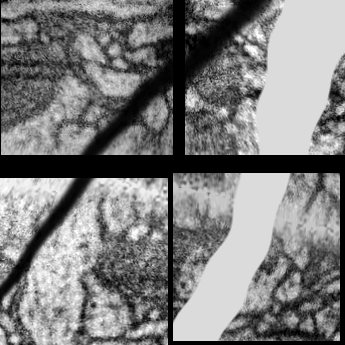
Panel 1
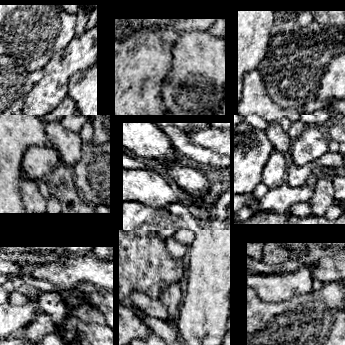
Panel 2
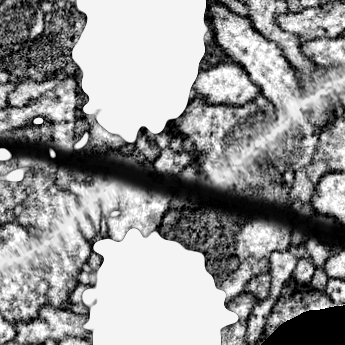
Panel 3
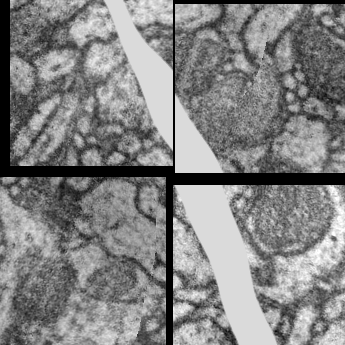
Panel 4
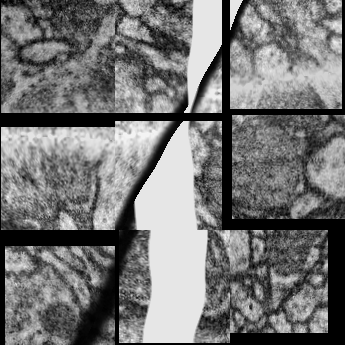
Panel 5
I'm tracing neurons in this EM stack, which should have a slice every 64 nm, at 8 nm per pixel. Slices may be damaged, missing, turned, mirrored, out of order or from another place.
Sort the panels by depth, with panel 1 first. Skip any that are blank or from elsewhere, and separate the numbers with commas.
1, 2, 3, 4, 5

